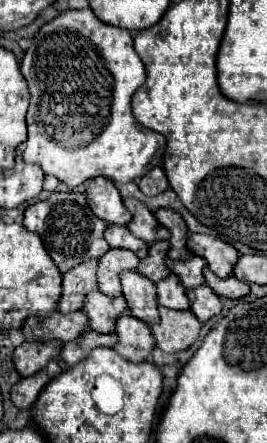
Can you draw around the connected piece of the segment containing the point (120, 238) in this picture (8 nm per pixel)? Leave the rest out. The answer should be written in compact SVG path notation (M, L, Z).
M107 226L105 230L105 240L109 242L111 248L127 248L131 252L135 252L139 258L143 258L149 250L149 244L145 246L143 240L135 238L127 226Z

